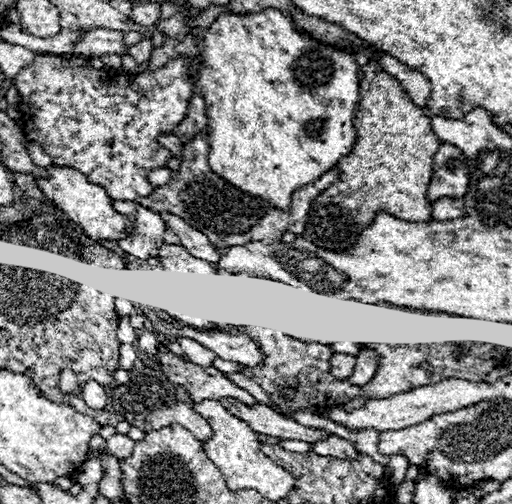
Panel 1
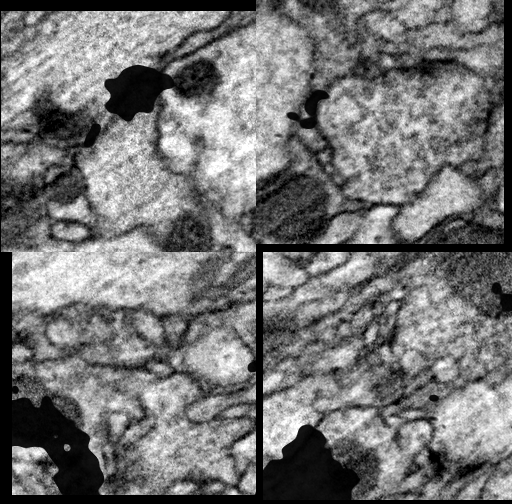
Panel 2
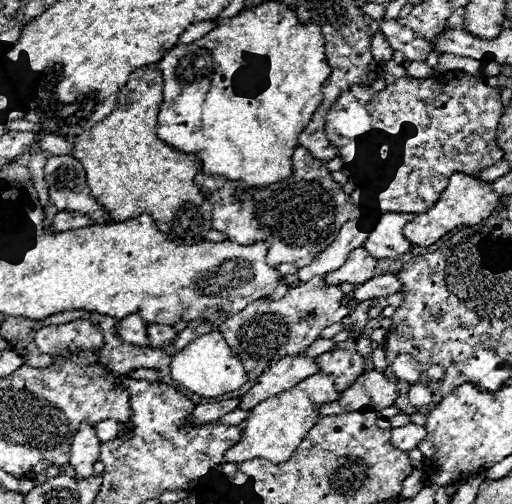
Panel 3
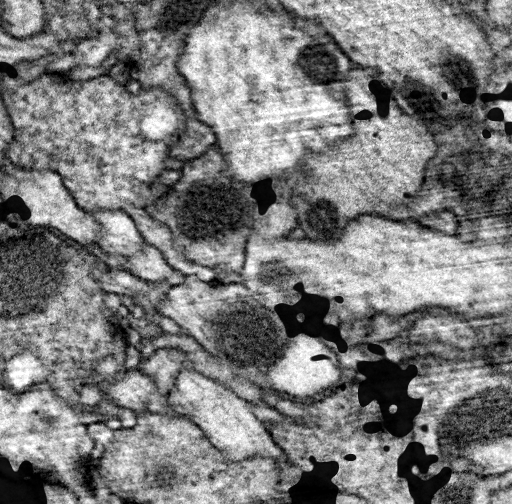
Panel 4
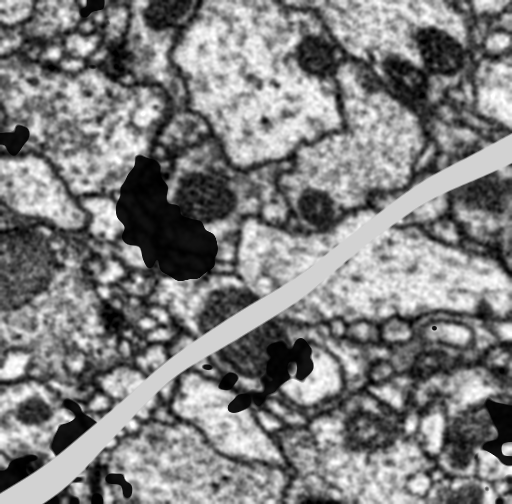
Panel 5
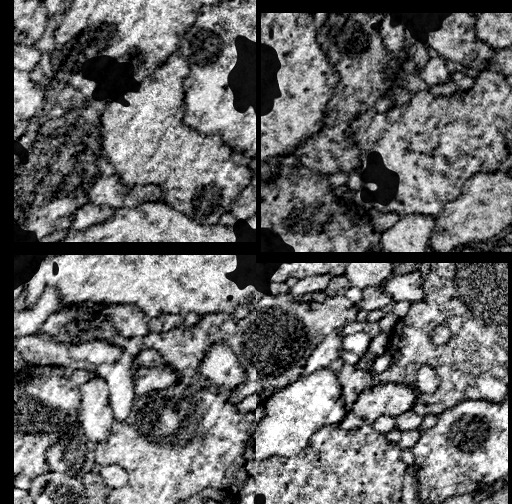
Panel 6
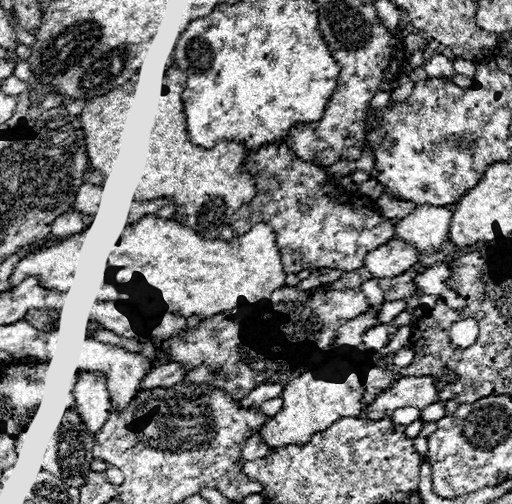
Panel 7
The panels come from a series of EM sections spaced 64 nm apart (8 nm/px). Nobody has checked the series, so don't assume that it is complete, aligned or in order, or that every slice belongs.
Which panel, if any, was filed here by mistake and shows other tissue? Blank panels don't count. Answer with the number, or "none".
none

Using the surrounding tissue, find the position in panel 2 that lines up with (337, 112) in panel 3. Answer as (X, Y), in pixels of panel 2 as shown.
(328, 104)

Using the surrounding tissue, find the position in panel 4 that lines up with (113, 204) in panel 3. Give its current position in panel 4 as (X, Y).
(398, 204)

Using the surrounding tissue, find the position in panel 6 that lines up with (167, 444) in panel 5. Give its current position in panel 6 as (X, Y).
(344, 450)

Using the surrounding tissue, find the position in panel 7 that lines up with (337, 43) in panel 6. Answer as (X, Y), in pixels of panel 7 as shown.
(336, 31)

